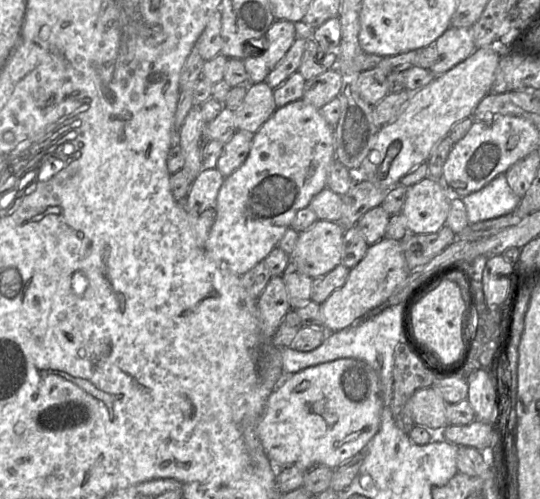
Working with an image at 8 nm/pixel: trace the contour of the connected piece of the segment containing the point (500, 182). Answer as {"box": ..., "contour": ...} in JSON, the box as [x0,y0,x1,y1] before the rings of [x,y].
{"box":[462,173,521,224],"contour":[[[501,173],[482,189],[462,197],[469,224],[498,218],[514,212],[521,197],[509,186],[505,173]]]}

